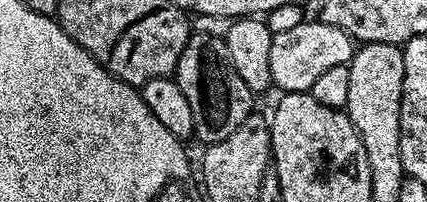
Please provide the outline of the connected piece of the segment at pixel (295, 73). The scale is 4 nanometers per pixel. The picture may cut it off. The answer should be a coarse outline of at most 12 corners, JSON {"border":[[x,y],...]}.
{"border":[[320,21],[278,30],[269,77],[278,92],[312,92],[355,43]]}

